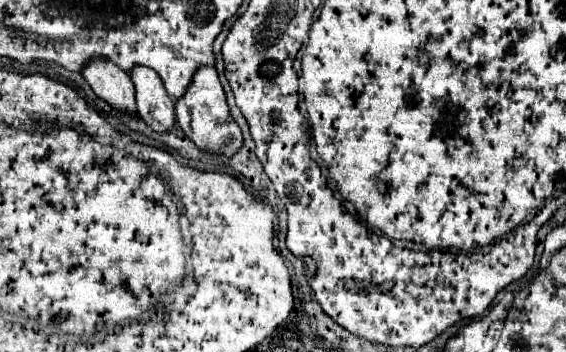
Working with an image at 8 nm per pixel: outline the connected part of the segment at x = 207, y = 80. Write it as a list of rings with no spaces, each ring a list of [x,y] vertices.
[[[203,66],[195,72],[193,82],[189,84],[185,96],[179,102],[175,102],[175,112],[177,112],[177,124],[195,142],[199,150],[207,154],[225,154],[227,158],[235,156],[241,150],[243,136],[241,136],[239,126],[229,114],[225,92],[221,88],[215,68]]]

